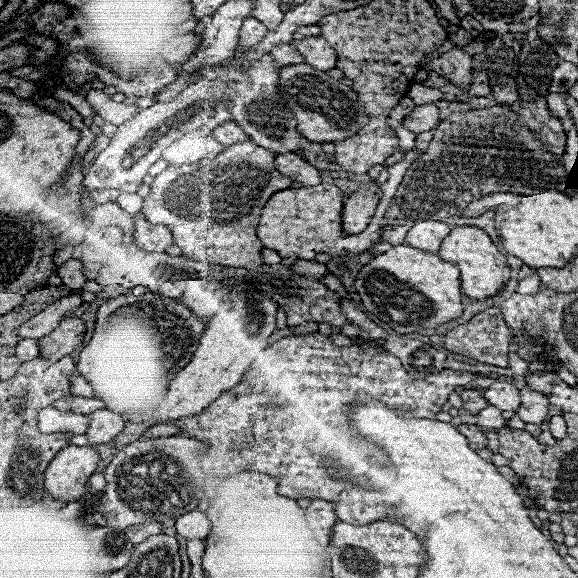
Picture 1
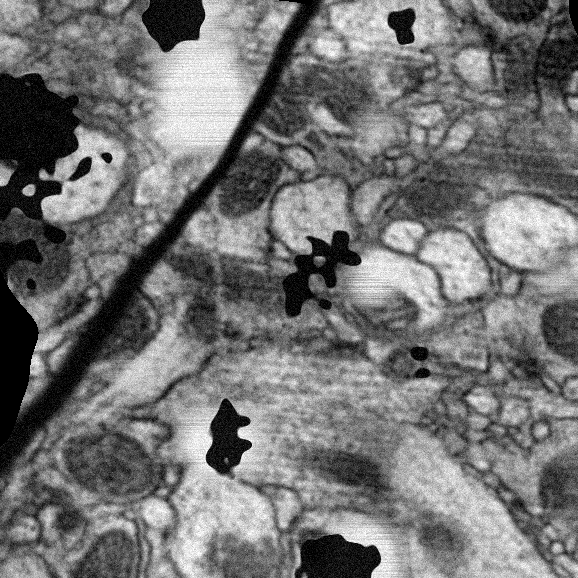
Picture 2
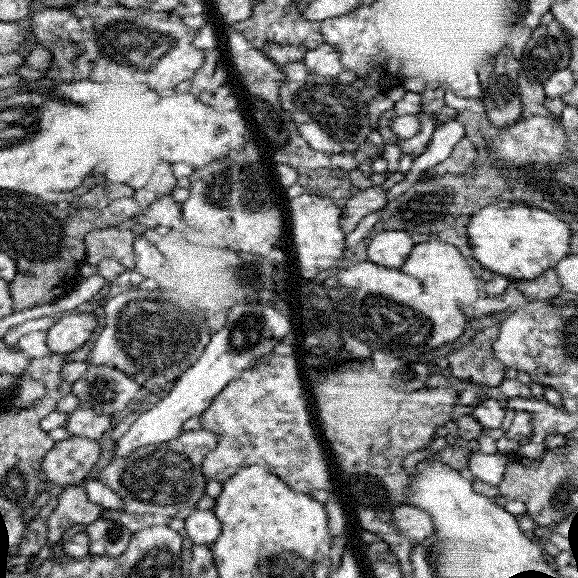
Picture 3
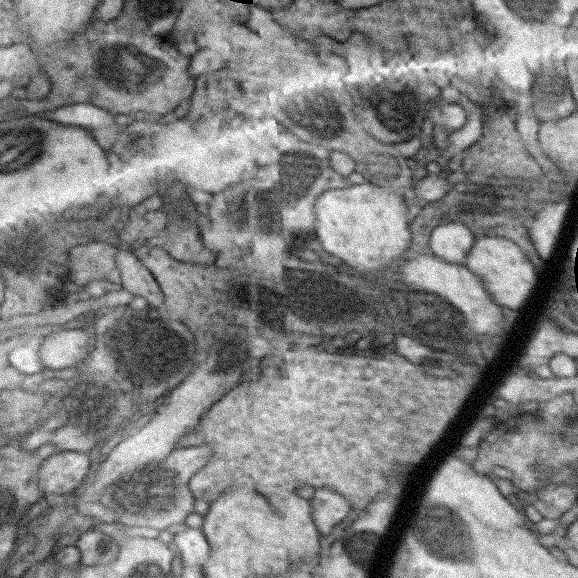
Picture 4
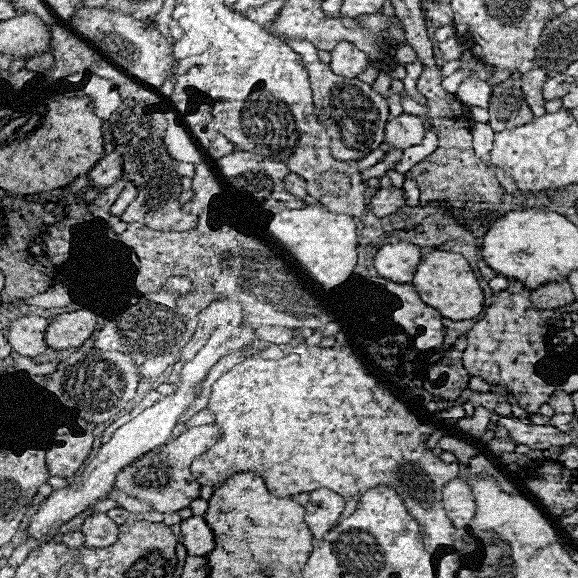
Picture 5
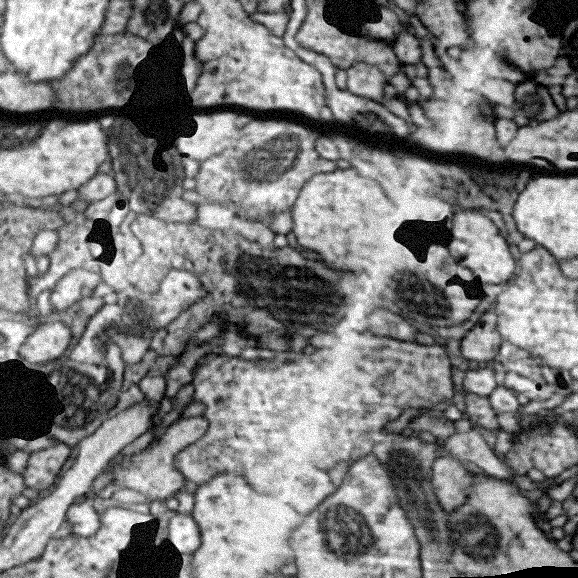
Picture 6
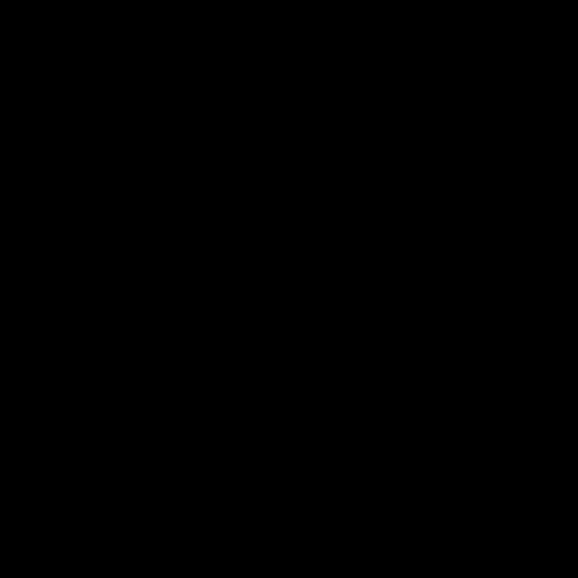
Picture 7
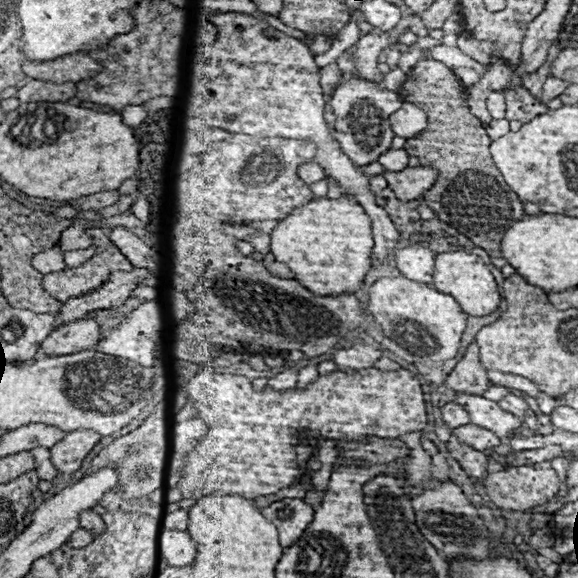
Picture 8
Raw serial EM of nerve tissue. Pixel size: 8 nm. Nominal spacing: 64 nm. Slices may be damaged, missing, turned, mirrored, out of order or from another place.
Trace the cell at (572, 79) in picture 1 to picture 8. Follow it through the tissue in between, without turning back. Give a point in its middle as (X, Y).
(554, 87)

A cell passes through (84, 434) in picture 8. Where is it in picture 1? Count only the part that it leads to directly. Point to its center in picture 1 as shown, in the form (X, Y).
(67, 480)

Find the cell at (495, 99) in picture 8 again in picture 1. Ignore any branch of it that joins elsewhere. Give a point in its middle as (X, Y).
(456, 66)

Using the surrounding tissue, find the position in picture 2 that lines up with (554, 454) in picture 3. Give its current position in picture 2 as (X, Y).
(542, 443)

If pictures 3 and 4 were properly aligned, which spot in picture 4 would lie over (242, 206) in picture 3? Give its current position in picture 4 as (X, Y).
(260, 232)

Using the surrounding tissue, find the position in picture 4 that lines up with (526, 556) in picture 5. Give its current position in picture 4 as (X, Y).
(487, 537)

